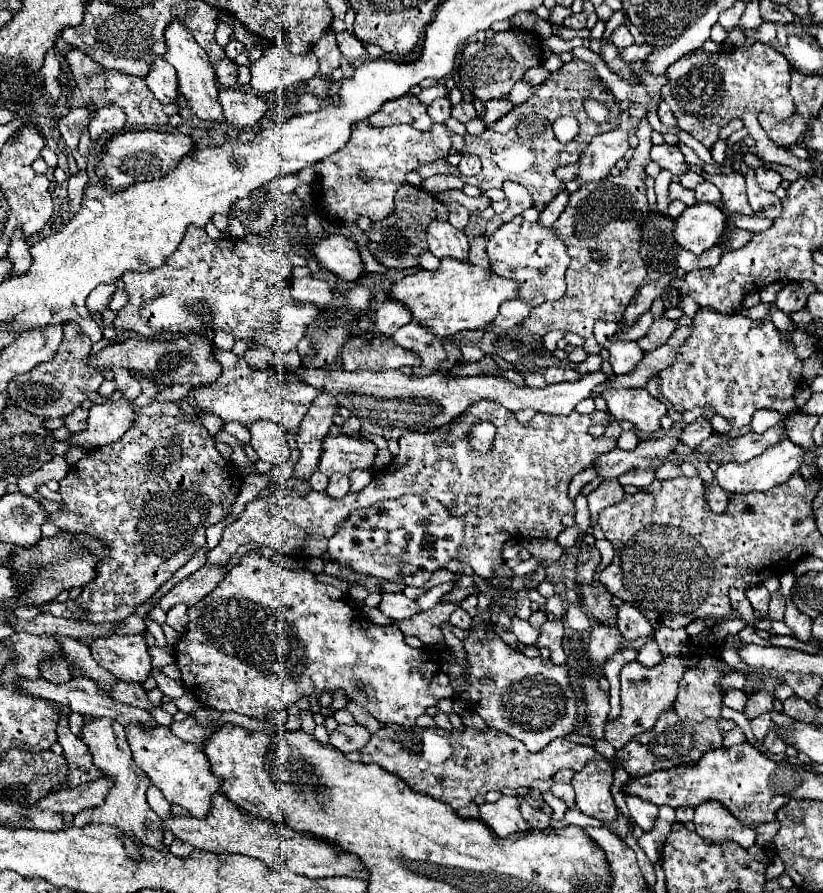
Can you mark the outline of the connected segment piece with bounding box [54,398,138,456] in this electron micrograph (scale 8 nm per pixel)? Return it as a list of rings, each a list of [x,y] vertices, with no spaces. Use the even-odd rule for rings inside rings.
[[[126,398],[94,404],[90,408],[88,428],[80,434],[74,434],[66,442],[58,442],[54,456],[66,454],[70,444],[78,444],[84,448],[98,448],[98,446],[106,446],[110,442],[120,440],[124,432],[134,426],[136,416],[138,416],[138,412],[130,404],[132,402]]]

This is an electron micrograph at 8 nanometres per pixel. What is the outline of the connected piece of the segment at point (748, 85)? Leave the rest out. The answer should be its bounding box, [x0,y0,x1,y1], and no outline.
[660,42,796,150]

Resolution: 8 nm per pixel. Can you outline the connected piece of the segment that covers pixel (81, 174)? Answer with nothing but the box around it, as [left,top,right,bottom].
[68,170,88,214]

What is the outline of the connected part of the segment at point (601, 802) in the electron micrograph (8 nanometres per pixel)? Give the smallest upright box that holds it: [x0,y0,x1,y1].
[572,760,616,822]

